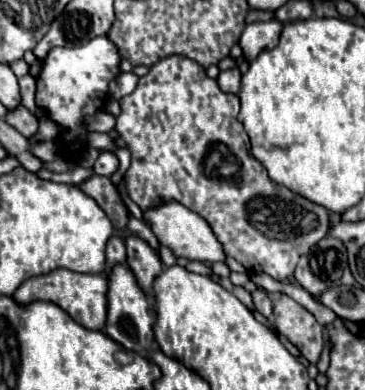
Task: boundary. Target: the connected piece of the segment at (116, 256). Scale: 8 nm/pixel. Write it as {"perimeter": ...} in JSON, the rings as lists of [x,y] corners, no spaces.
{"perimeter":[[[111,235],[107,241],[107,273],[115,263],[125,263],[125,243],[121,237]]]}

